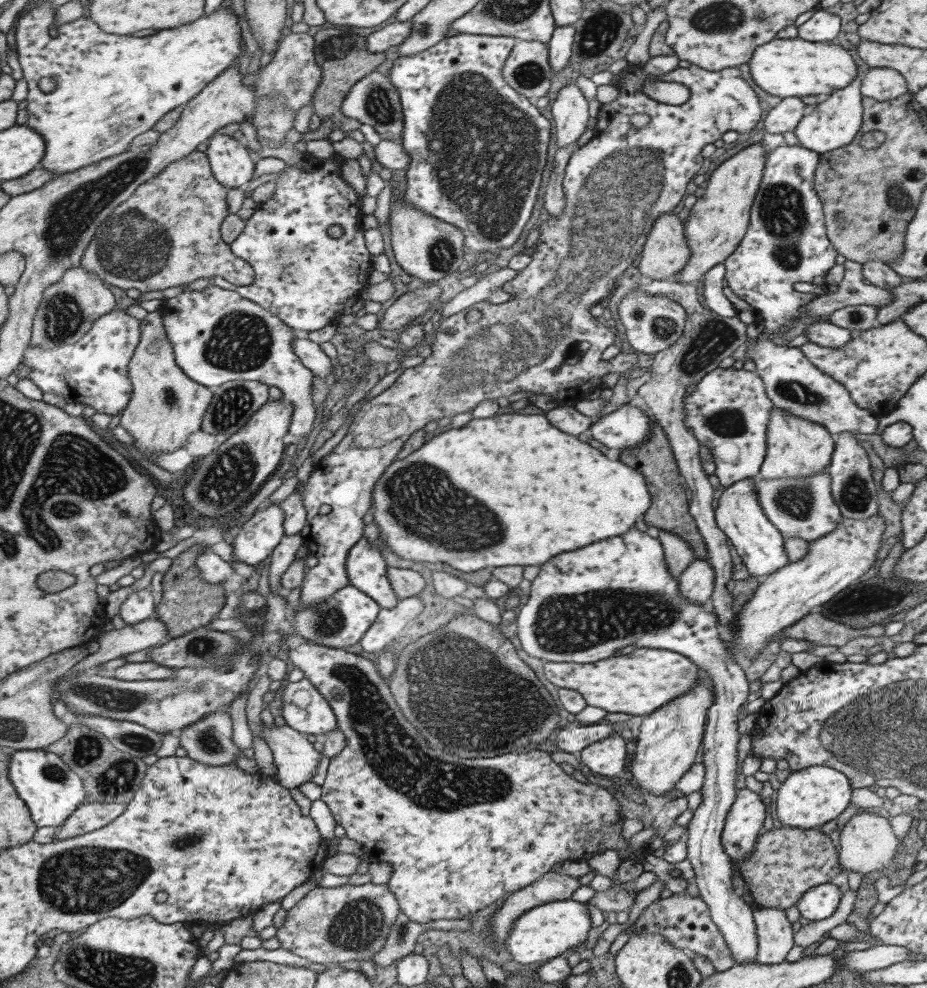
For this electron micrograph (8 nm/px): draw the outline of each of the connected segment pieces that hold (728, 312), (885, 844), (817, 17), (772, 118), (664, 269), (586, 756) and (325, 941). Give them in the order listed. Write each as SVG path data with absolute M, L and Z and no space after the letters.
M722 263L711 267L702 276L703 281L703 302L711 312L715 312L723 318L733 318L736 310L727 298L721 293L721 280L724 278L724 266Z
M858 807L839 831L837 844L839 844L839 864L847 872L859 873L861 876L875 871L880 872L881 869L893 868L894 852L898 849L889 819L863 809L858 811Z
M816 8L813 16L797 27L797 38L807 42L830 42L839 34L840 18Z
M799 97L782 98L765 116L764 130L769 134L792 131L805 114L805 104Z
M671 212L660 214L646 234L640 252L638 269L645 280L675 279L690 257L678 216Z
M615 731L602 741L586 746L579 751L579 760L595 774L615 777L625 768L627 760L624 732Z
M347 882L332 888L316 886L286 911L274 937L281 949L310 963L338 966L347 960L372 960L377 950L383 948L389 926L393 926L399 912L396 898L386 884L351 886Z

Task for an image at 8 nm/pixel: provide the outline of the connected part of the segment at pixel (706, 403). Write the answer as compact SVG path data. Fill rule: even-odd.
M733 366L715 367L698 380L695 391L689 397L684 397L682 405L684 406L683 424L697 440L699 446L702 444L709 449L715 464L714 475L718 478L719 485L725 489L744 478L757 477L765 457L767 419L772 402L767 398L762 379L756 372L737 369Z

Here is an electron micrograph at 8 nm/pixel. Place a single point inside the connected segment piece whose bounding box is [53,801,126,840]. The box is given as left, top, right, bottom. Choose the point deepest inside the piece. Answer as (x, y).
(88, 816)

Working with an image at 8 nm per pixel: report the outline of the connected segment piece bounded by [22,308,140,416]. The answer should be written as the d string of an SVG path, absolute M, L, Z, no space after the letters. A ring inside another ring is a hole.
M113 308L102 317L96 318L89 330L79 340L65 347L43 348L37 345L27 347L22 356L22 364L30 368L27 378L35 384L38 394L58 394L67 403L81 403L91 406L95 412L113 416L127 406L132 395L132 386L127 376L129 359L140 339L140 320L126 314L124 310Z

